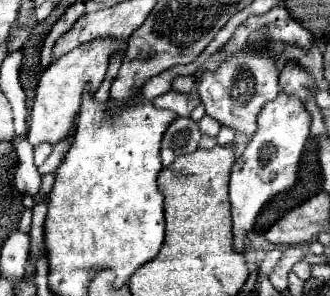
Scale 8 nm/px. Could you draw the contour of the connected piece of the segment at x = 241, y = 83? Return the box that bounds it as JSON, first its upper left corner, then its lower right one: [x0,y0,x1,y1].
[198,47,278,137]

